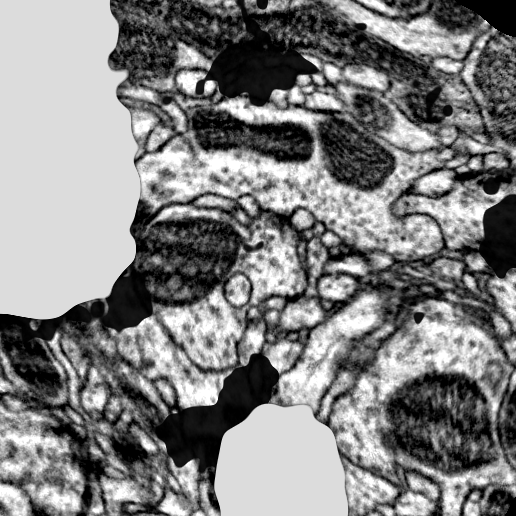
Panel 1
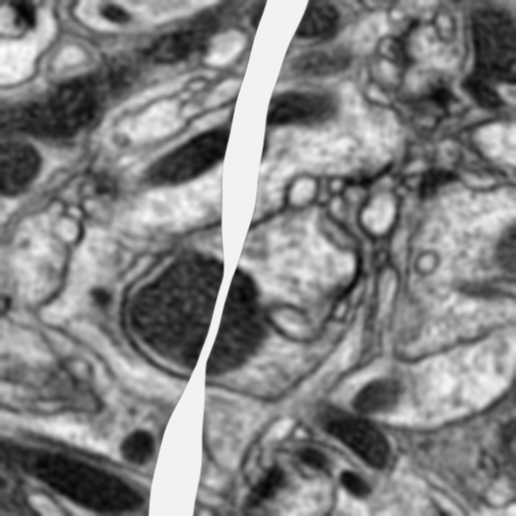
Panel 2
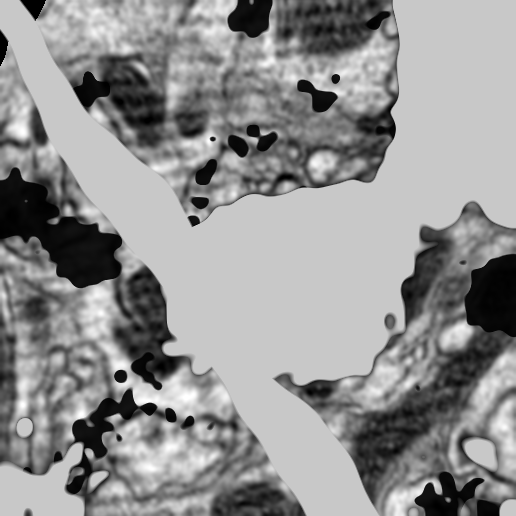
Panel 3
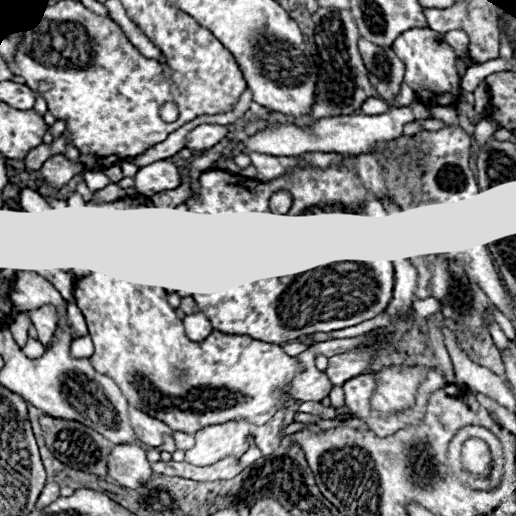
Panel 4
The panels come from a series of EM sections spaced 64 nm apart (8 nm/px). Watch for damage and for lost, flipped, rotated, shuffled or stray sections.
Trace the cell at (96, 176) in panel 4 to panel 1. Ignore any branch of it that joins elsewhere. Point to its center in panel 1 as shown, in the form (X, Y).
(354, 263)

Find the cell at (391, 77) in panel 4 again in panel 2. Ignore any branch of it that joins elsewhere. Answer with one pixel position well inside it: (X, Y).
(313, 459)

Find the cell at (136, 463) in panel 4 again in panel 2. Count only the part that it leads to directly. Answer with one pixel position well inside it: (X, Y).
(224, 48)

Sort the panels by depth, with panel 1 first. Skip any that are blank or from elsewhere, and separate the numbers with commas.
1, 3, 2, 4

